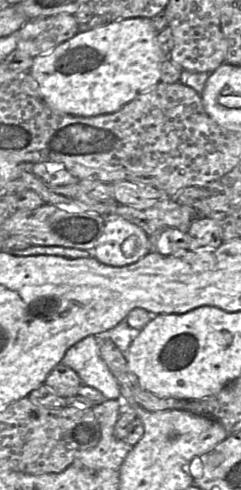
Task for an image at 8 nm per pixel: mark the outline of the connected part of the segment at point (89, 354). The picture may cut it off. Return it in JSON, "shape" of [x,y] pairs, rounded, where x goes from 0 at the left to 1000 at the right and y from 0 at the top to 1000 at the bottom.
{"shape":[[[373,684],[295,706],[253,741],[307,755],[349,786],[411,796],[444,816],[502,814],[502,790],[411,716],[411,688]]]}

